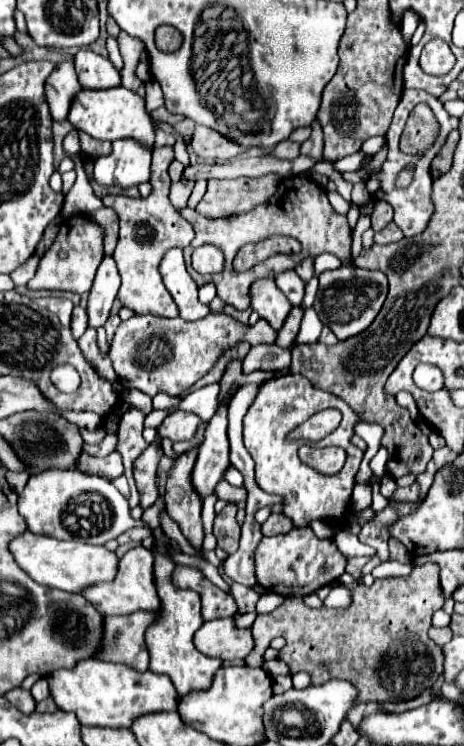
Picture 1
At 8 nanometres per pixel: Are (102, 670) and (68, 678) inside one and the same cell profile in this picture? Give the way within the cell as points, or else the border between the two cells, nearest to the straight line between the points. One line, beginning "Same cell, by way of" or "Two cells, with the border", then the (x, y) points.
Same cell, by way of (85, 679)

